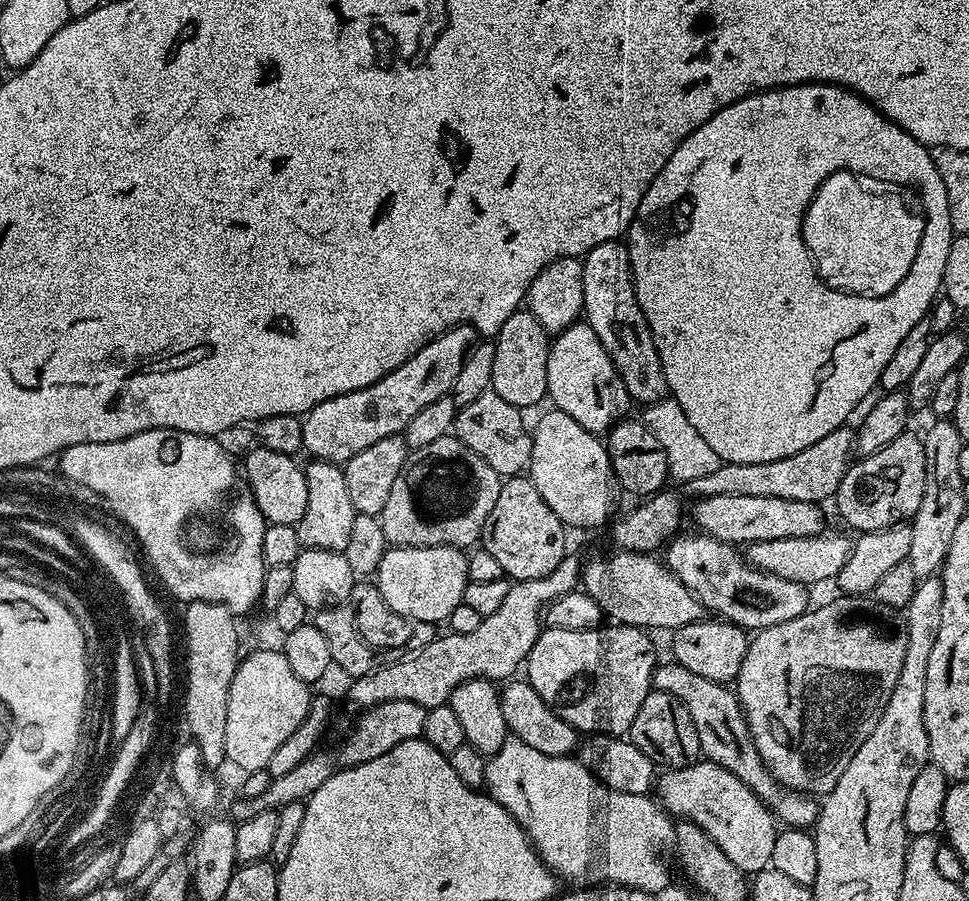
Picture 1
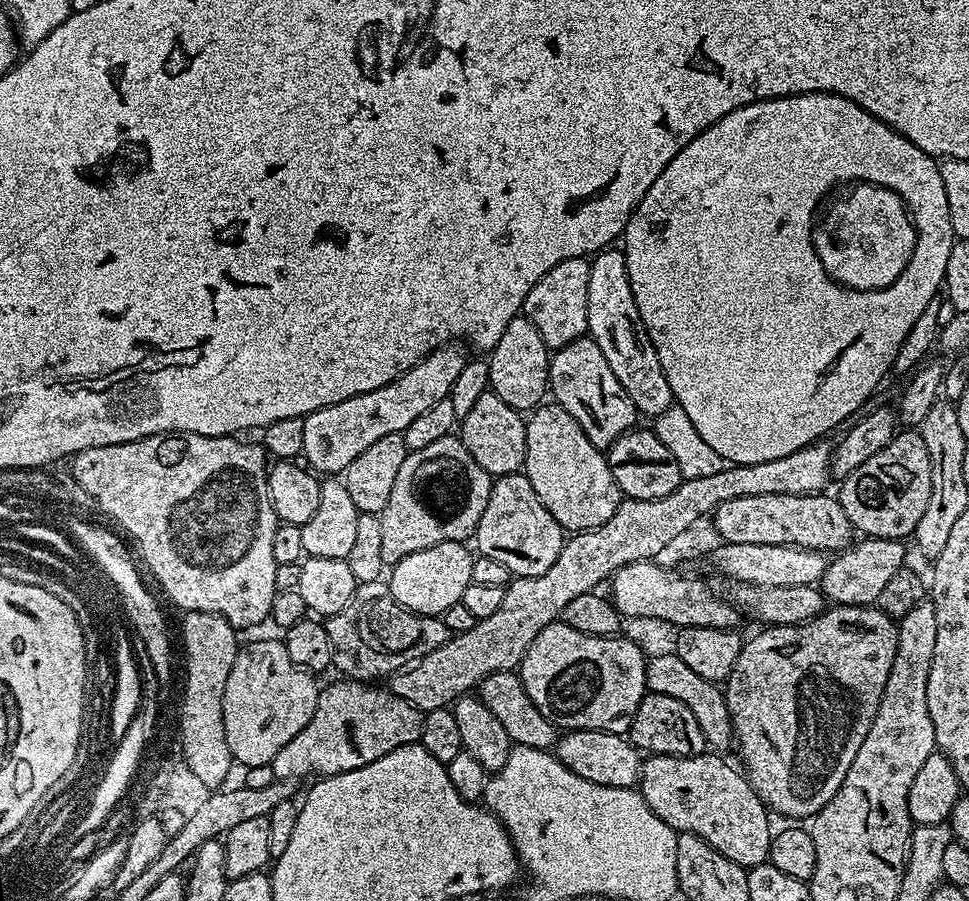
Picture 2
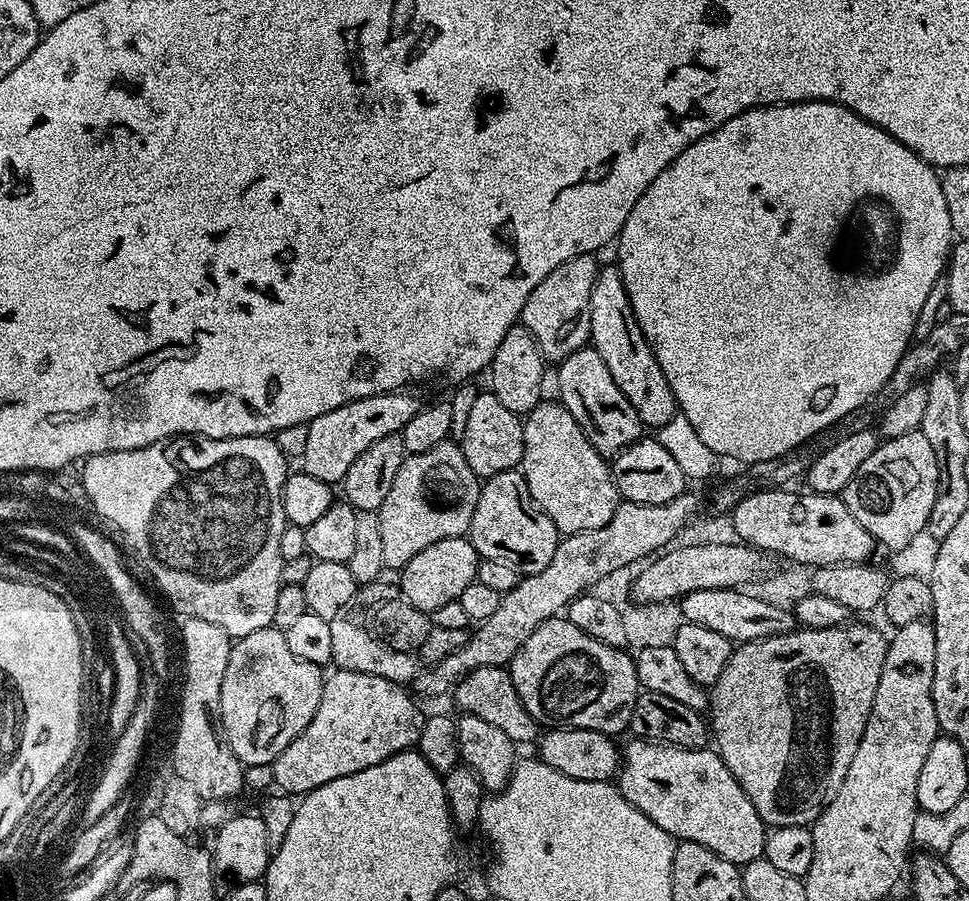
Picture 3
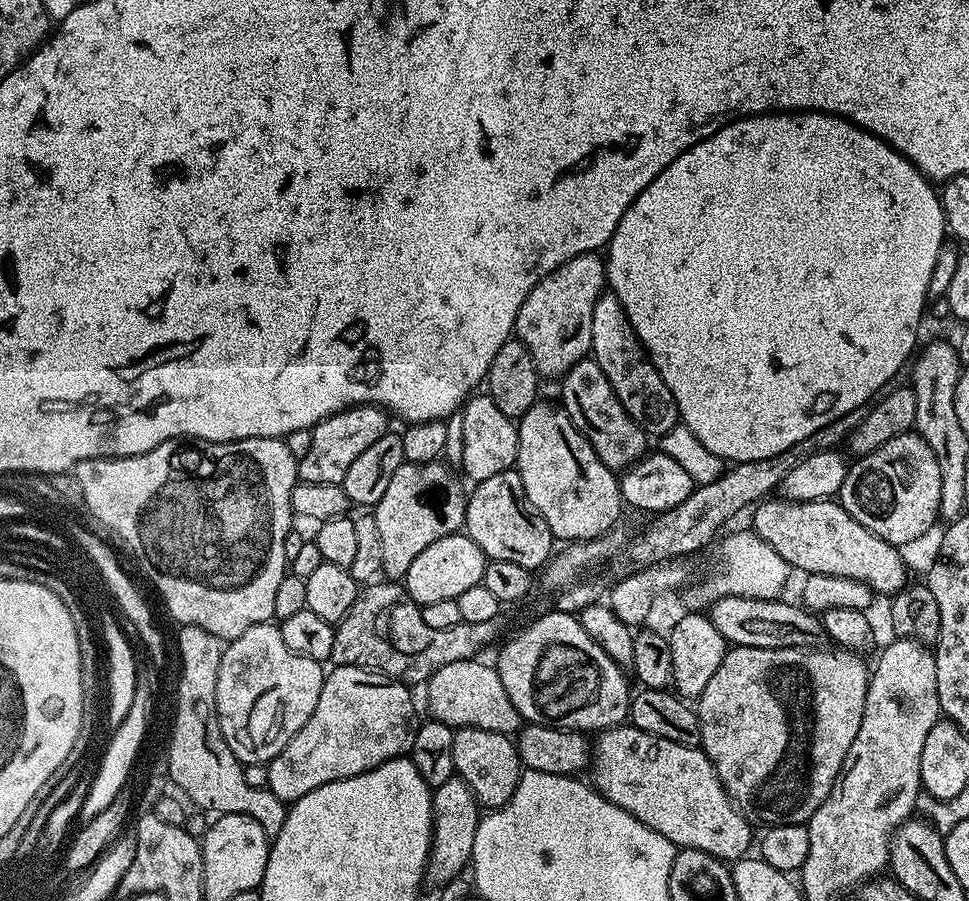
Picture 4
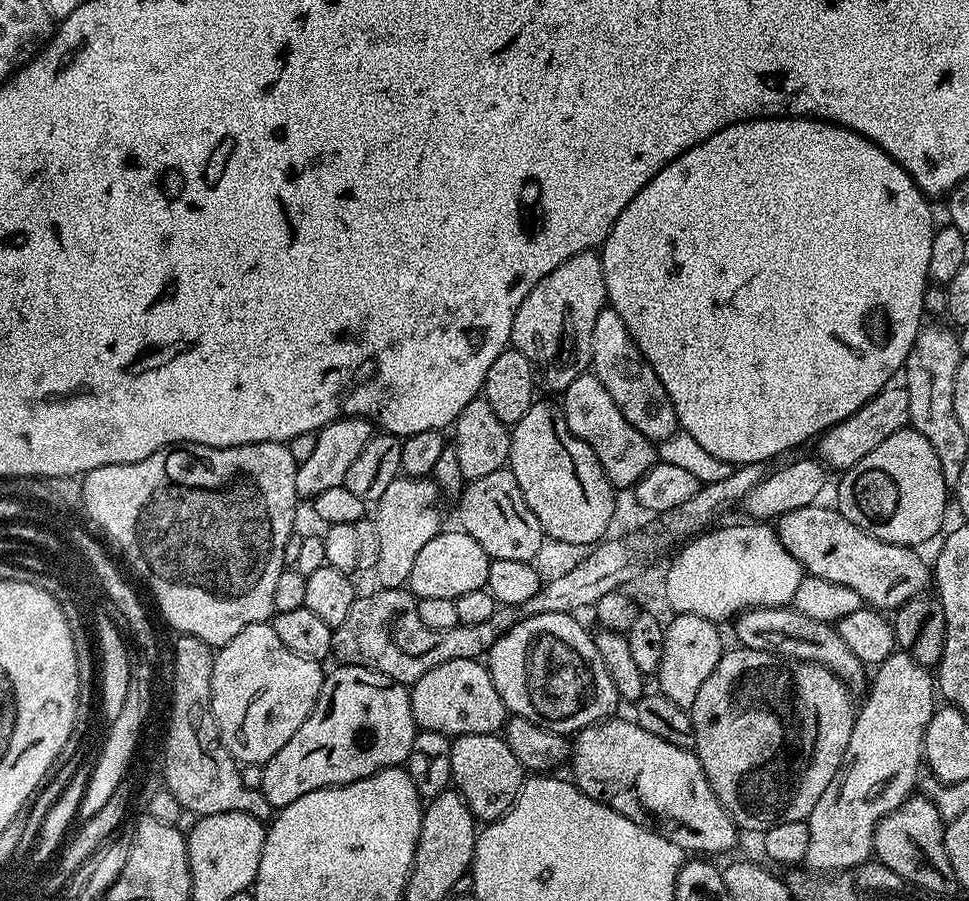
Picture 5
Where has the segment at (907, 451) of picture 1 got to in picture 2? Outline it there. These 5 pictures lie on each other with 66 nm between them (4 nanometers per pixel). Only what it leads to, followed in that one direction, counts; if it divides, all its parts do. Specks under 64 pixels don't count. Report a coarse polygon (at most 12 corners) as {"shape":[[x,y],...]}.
{"shape":[[900,430],[839,485],[857,533],[904,540],[932,493],[926,442]]}

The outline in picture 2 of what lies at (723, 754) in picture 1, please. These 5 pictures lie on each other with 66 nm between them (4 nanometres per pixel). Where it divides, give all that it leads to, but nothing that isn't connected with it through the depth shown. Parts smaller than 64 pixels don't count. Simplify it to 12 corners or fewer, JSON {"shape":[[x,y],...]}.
{"shape":[[676,653],[647,657],[648,692],[678,698],[709,749],[733,747],[717,681],[698,678]]}

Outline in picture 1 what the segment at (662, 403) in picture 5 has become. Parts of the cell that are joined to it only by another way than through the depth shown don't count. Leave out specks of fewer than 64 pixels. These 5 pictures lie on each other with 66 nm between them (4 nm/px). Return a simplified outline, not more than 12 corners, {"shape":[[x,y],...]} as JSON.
{"shape":[[627,243],[582,257],[583,319],[629,397],[669,395]]}

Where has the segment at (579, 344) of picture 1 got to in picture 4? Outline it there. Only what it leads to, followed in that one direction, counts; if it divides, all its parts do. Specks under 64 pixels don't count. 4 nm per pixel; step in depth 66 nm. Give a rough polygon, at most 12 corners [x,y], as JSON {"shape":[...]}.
{"shape":[[578,361],[559,397],[607,468],[646,455],[602,366]]}

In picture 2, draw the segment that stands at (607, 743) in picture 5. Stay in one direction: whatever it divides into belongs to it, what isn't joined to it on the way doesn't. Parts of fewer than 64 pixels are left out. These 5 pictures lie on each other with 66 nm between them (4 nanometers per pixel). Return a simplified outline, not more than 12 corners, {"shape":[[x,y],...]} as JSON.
{"shape":[[649,755],[638,791],[747,870],[774,828],[723,755]]}

